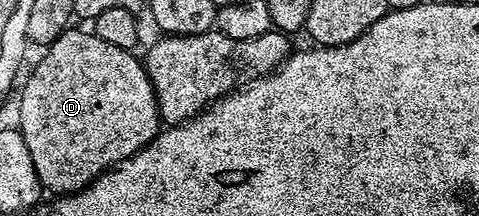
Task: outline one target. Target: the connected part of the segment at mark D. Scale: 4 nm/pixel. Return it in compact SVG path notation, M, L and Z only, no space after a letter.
M72 26L67 31L62 32L52 44L46 45L43 57L39 60L39 65L27 76L27 81L23 84L23 93L19 96L19 121L17 127L20 134L25 138L25 146L29 146L29 155L33 158L33 170L37 170L37 178L44 189L47 188L51 194L70 194L81 192L87 185L93 183L102 172L108 168L118 166L123 160L127 160L133 154L137 154L154 136L158 136L161 131L161 121L159 119L159 107L155 101L155 91L149 82L149 76L144 61L139 60L134 55L132 49L112 46L109 42L97 38L94 31L82 32L78 26Z

